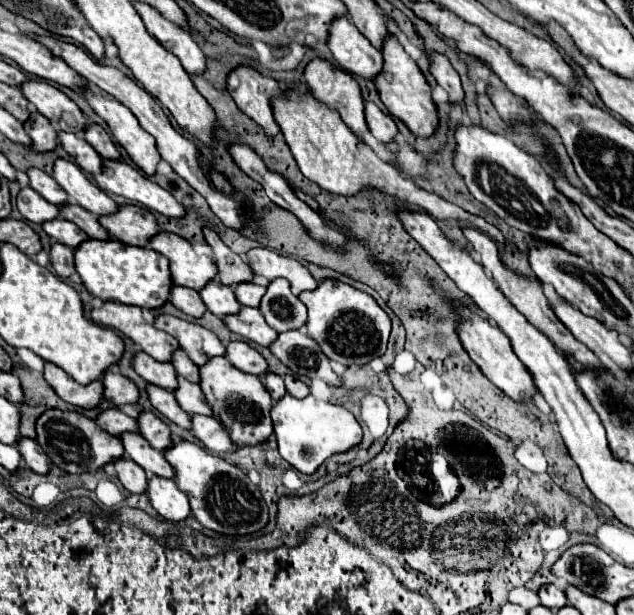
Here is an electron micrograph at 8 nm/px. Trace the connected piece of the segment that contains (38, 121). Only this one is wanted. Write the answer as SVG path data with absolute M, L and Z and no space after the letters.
M37 110L31 112L29 120L23 126L25 126L25 132L33 138L35 152L53 152L59 146L57 128Z

